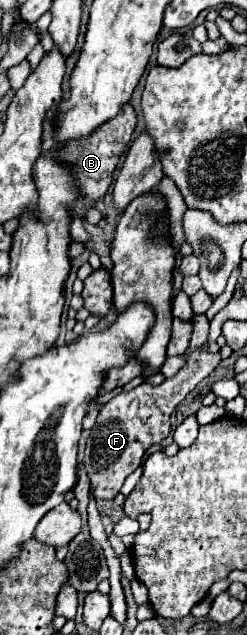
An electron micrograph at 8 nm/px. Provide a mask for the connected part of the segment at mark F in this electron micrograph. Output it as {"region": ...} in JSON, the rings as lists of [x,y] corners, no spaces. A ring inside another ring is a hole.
{"region":[[[201,345],[187,355],[185,365],[173,379],[165,379],[157,387],[143,383],[131,391],[123,391],[99,411],[85,449],[85,469],[97,499],[113,499],[127,475],[131,475],[141,465],[143,457],[169,437],[169,419],[175,407],[199,385],[199,381],[203,381],[219,365],[219,361],[221,353],[211,353],[209,347]]]}

